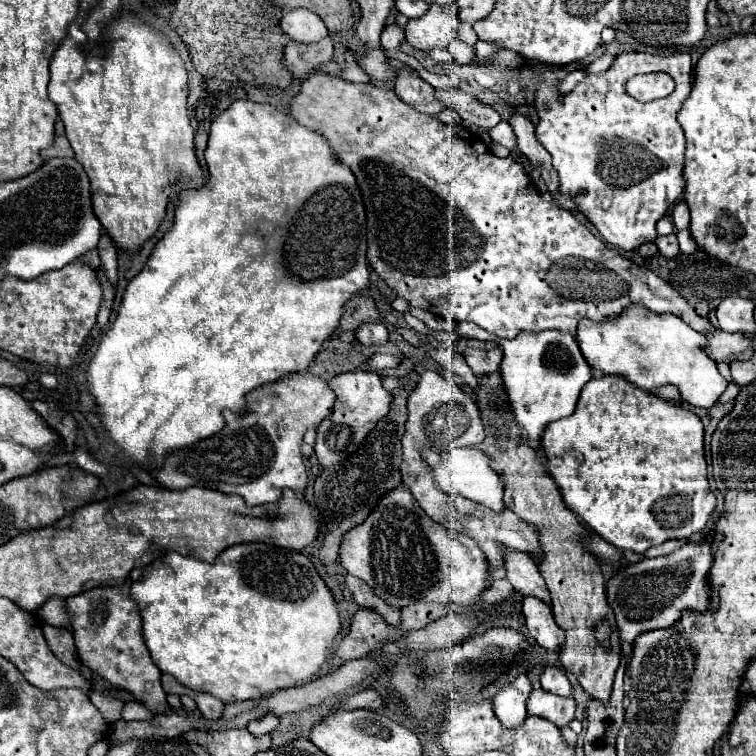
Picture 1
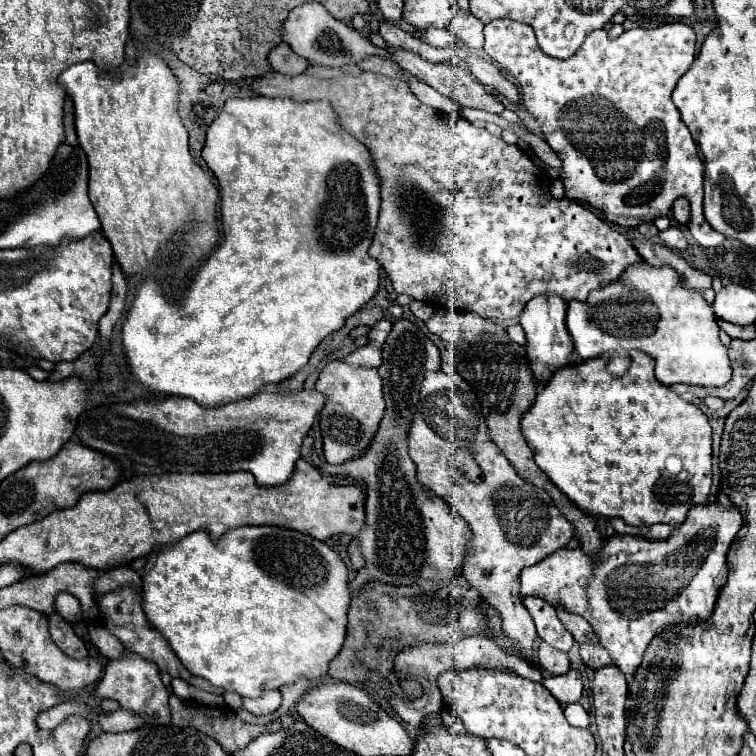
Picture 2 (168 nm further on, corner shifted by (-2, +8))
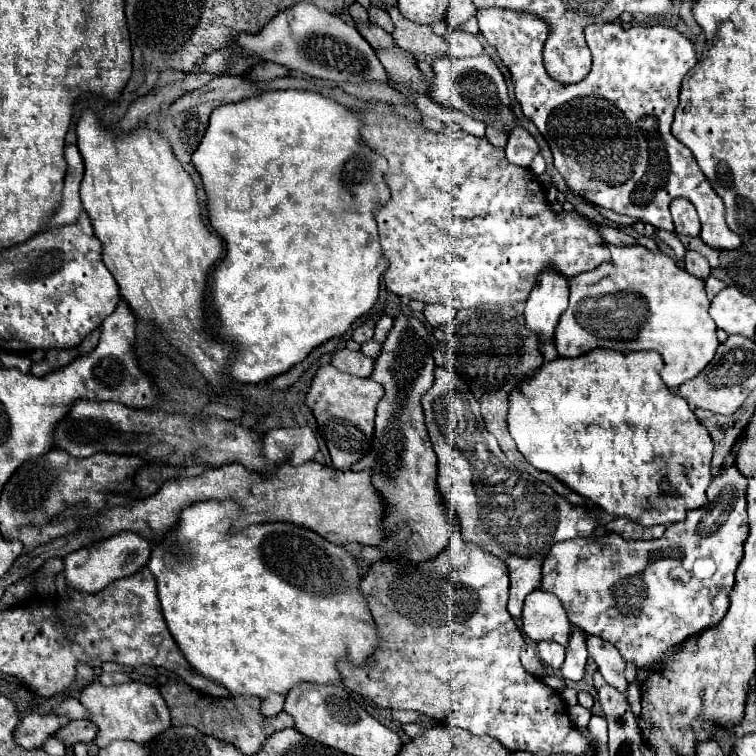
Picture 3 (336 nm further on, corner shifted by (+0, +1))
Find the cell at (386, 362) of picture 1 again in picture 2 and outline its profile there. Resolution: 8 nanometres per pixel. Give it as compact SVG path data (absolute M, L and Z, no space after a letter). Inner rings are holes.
M366 344L354 352L350 352L346 358L344 358L346 364L352 364L352 366L370 366L370 368L378 368L382 358L380 358L380 348L372 346L372 344Z

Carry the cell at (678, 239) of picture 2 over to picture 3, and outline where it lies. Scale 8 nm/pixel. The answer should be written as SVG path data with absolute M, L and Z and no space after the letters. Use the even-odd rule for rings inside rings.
M686 249L686 255L684 255L684 267L686 267L688 273L692 273L692 275L698 277L698 279L710 277L710 265L708 265L708 261L706 261L700 253L696 253L696 251Z

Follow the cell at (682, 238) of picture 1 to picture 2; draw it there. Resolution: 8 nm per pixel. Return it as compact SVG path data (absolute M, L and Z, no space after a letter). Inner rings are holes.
M496 18L492 22L486 24L484 28L484 36L486 36L486 42L484 42L484 50L486 54L502 68L506 68L508 72L512 72L512 76L518 80L518 88L520 88L520 94L522 94L522 104L524 108L538 120L544 136L546 136L546 142L558 152L558 156L562 158L562 164L564 164L564 188L566 188L566 198L572 198L572 200L584 200L588 202L590 206L594 208L600 208L602 214L606 216L608 222L616 224L616 226L626 226L626 228L634 228L638 226L640 222L654 222L660 214L670 214L672 205L676 198L684 196L690 201L691 220L688 224L688 229L691 235L700 246L709 248L716 247L718 244L722 244L726 240L724 234L716 232L704 218L704 212L702 212L702 200L704 200L704 190L702 190L702 174L704 174L704 164L700 162L700 156L698 156L698 148L686 128L686 124L682 124L682 118L678 114L678 108L672 104L672 90L676 86L676 82L680 80L680 76L692 66L694 62L694 56L696 56L696 34L694 30L684 24L684 22L672 22L672 24L664 24L664 26L658 26L658 28L632 28L632 30L626 30L622 32L618 38L608 38L606 30L594 30L588 34L588 38L584 40L582 48L578 50L578 54L574 58L568 58L568 60L556 60L556 58L550 58L546 54L542 54L538 42L536 42L536 36L534 36L534 30L532 26L528 24L522 24L522 22L516 22L516 20L508 20L508 18Z

